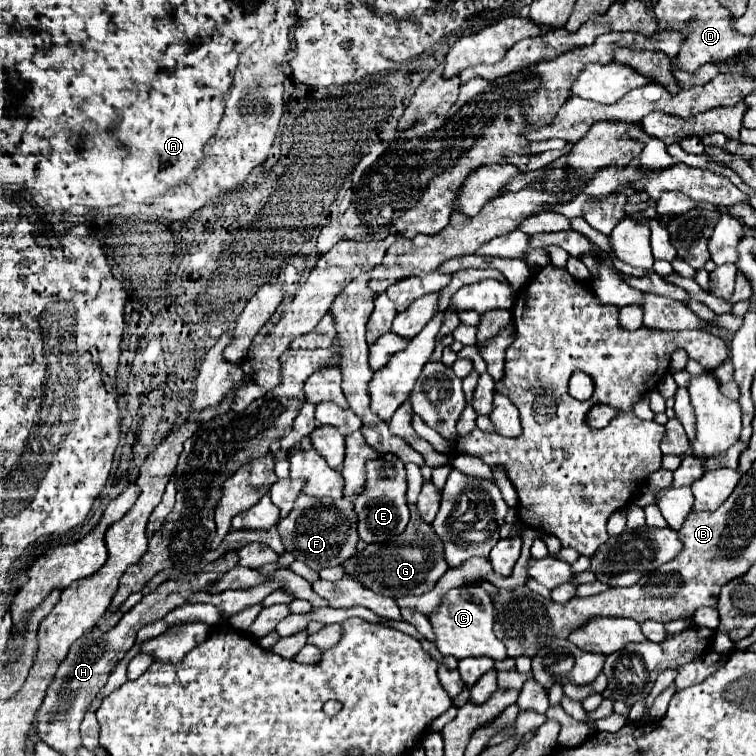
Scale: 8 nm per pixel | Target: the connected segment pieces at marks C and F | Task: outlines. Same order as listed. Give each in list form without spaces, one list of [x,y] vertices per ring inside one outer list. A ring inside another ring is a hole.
[[[479,585],[457,587],[445,593],[439,607],[429,613],[429,623],[435,633],[437,649],[443,655],[453,655],[457,659],[487,655],[491,659],[505,659],[505,645],[493,633],[493,607],[489,595]]]
[[[299,495],[291,513],[277,523],[277,529],[283,539],[285,551],[291,551],[297,561],[303,561],[313,571],[321,571],[325,567],[341,565],[349,559],[349,555],[357,553],[359,535],[355,531],[355,509],[353,499],[341,497],[341,499],[317,499]]]

